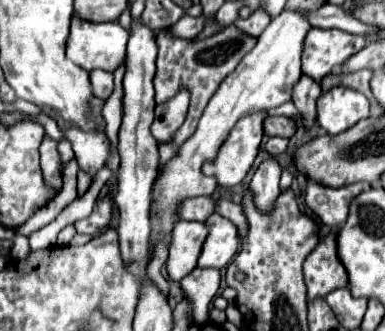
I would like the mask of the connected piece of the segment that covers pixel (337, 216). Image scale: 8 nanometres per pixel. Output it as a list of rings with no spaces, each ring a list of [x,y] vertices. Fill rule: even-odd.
[[[309,181],[305,191],[305,203],[321,219],[321,223],[329,227],[341,227],[349,215],[351,199],[355,199],[355,195],[359,195],[361,191],[363,191],[363,183],[329,189],[329,187],[321,187],[315,181]]]

